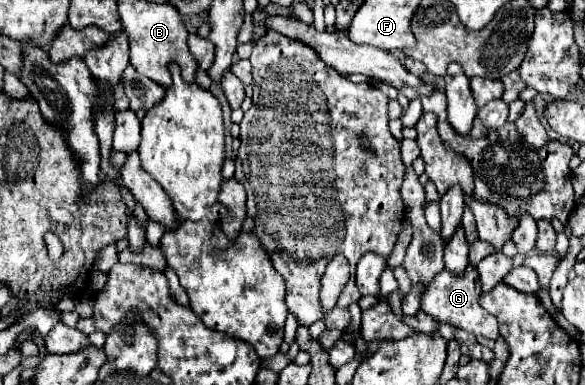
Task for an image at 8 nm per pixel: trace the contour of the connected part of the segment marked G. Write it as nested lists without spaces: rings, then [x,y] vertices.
[[[469,265],[467,271],[461,277],[455,277],[449,271],[441,271],[435,277],[435,281],[425,287],[421,309],[427,315],[431,315],[437,321],[437,325],[449,323],[455,329],[463,329],[463,331],[473,333],[473,335],[483,335],[483,337],[489,337],[489,339],[497,339],[499,337],[497,319],[479,305],[479,295],[481,295],[479,275],[477,275],[473,265]]]

